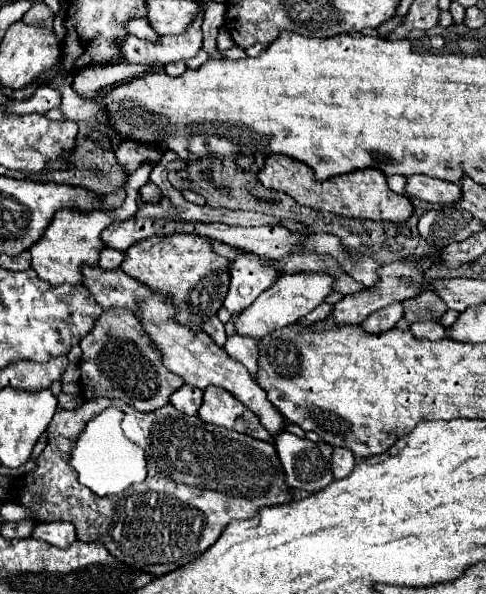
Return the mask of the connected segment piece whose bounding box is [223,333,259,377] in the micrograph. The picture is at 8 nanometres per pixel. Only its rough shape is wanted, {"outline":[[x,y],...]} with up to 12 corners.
{"outline":[[227,337],[223,347],[231,359],[243,363],[251,377],[257,377],[257,341]]}

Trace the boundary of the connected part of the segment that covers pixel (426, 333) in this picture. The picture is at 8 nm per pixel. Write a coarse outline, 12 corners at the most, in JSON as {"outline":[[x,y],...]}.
{"outline":[[435,321],[409,325],[415,339],[441,339],[445,327]]}

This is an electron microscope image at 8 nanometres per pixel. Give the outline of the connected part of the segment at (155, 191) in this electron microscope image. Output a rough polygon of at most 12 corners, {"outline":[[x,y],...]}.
{"outline":[[149,181],[139,189],[143,205],[155,205],[161,199],[161,189]]}

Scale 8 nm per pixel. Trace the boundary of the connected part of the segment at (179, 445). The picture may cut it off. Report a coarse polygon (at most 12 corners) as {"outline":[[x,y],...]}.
{"outline":[[115,401],[57,409],[13,491],[161,577],[231,519],[291,499],[271,443],[129,405],[149,479],[97,499],[73,439]]}

